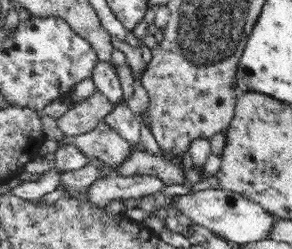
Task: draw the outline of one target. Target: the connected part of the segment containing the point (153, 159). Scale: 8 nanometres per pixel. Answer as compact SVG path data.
M148 151L131 152L115 170L114 174L121 176L153 175L164 184L164 186L184 185L186 183L185 167L176 161L169 161L164 157L155 156Z

